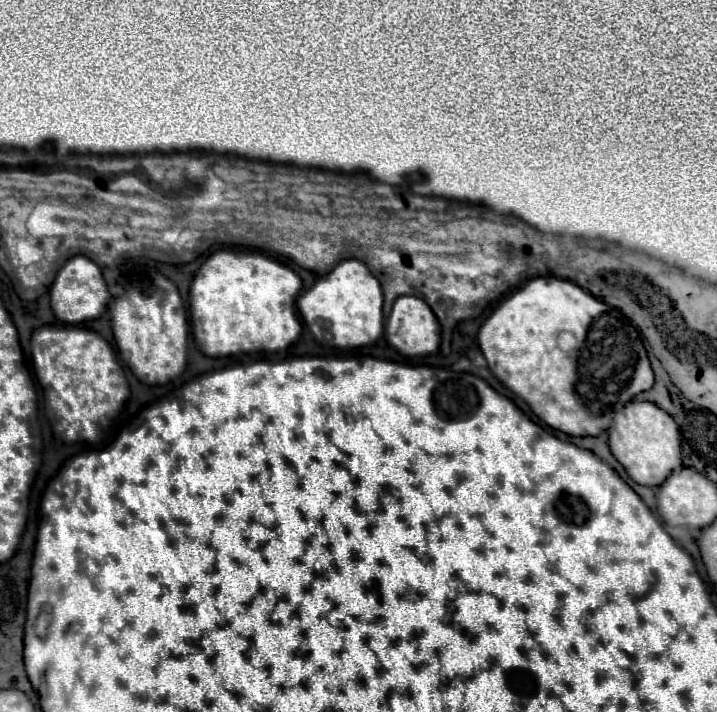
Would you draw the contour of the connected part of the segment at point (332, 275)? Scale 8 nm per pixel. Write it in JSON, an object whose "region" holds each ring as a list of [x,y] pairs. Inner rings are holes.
{"region":[[[357,259],[341,261],[297,299],[297,309],[315,341],[341,349],[375,343],[383,333],[383,291],[367,265]]]}

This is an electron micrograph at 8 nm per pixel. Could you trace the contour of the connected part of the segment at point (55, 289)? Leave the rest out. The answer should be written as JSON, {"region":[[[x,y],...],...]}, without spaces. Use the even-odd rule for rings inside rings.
{"region":[[[85,255],[71,257],[59,269],[59,273],[53,281],[53,287],[51,287],[51,309],[59,321],[69,323],[69,325],[79,325],[83,321],[91,321],[91,319],[101,317],[103,311],[107,309],[109,299],[111,299],[111,295],[107,291],[101,269]]]}

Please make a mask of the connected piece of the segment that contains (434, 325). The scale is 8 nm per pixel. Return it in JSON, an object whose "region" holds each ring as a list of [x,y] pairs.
{"region":[[[405,295],[405,297],[399,297],[393,303],[393,311],[391,311],[387,327],[385,327],[385,339],[401,355],[425,357],[425,355],[431,355],[431,353],[437,351],[439,339],[441,339],[441,325],[439,325],[437,317],[433,315],[433,311],[429,309],[429,305],[423,299]]]}

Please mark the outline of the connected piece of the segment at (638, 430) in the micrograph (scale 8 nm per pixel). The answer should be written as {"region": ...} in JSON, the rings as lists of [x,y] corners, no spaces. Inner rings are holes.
{"region":[[[629,401],[619,413],[615,413],[613,425],[609,429],[609,447],[615,459],[625,467],[627,475],[639,485],[661,485],[671,471],[681,467],[679,427],[673,417],[655,403]]]}

